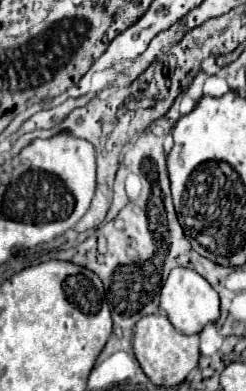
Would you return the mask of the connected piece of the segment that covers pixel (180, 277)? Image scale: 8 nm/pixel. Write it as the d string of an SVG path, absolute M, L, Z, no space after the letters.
M175 267L161 289L161 305L167 319L173 323L173 327L185 335L199 333L207 323L217 321L219 317L219 295L217 291L193 269L187 267Z

